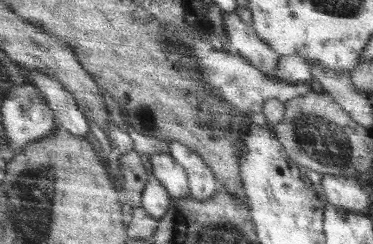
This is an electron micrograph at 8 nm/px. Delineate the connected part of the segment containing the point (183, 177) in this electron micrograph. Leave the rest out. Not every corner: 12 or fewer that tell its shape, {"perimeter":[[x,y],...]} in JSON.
{"perimeter":[[173,155],[149,158],[173,198],[190,197],[190,174]]}

